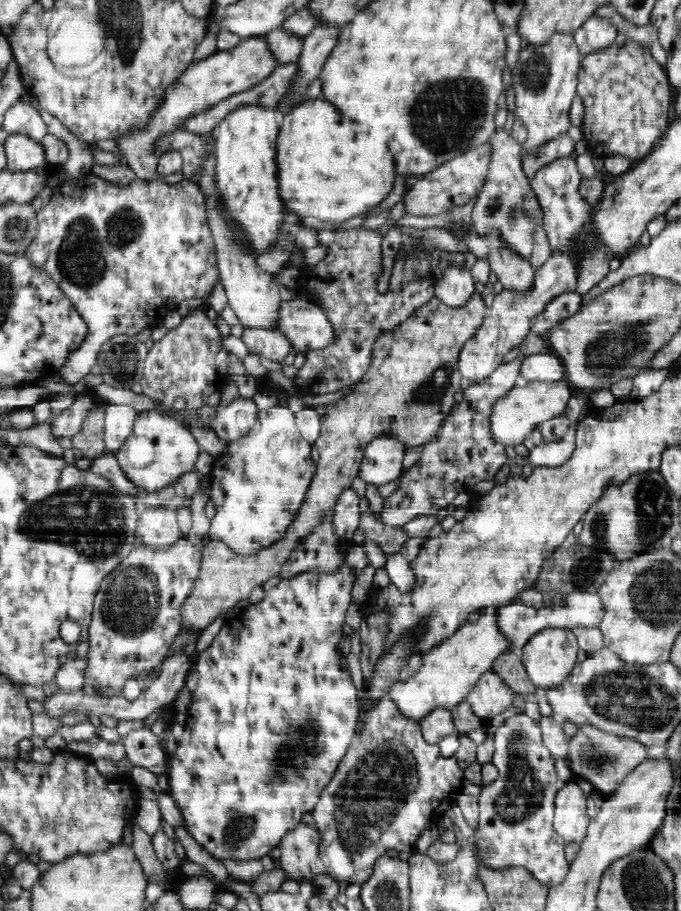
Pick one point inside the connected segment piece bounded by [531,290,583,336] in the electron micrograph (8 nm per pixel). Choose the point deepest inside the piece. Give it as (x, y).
(566, 304)

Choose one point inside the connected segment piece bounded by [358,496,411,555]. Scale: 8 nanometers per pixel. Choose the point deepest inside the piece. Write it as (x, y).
(391, 539)

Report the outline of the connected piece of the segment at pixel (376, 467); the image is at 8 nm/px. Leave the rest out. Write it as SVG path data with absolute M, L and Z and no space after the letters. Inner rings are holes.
M376 437L367 444L358 475L362 475L366 484L377 487L388 484L400 476L406 452L404 443L396 437Z

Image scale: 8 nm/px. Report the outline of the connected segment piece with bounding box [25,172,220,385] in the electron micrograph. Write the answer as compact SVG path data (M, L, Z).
M86 173L83 177L78 179L71 179L64 181L58 185L52 194L52 198L48 205L38 212L38 221L36 236L32 240L32 244L26 248L25 256L28 257L34 265L41 268L48 276L56 282L62 289L62 292L71 300L76 308L76 311L82 316L88 327L88 332L84 338L84 342L80 344L60 368L60 379L68 385L73 385L80 379L84 378L86 374L90 374L90 369L96 364L98 358L98 350L104 342L108 342L112 336L124 334L128 336L137 335L142 332L144 328L154 329L162 325L162 321L166 314L178 308L180 302L186 298L206 298L212 292L214 285L219 281L218 261L216 260L215 241L213 240L212 232L206 220L205 197L200 188L194 181L187 180L183 177L177 177L176 183L166 184L161 179L152 181L142 181L136 179L128 185L120 186L114 185L106 180L100 179L94 173Z

